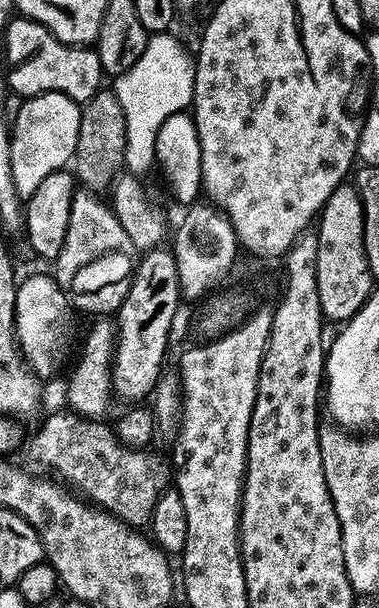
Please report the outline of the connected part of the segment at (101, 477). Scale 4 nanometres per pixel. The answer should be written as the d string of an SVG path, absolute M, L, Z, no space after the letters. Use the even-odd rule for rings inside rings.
M73 413L54 415L42 427L42 463L46 467L55 467L62 476L61 482L73 489L81 498L93 506L121 519L135 529L149 528L154 506L172 487L172 471L158 455L150 455L149 450L133 451L119 441L113 426L109 422L87 419Z

